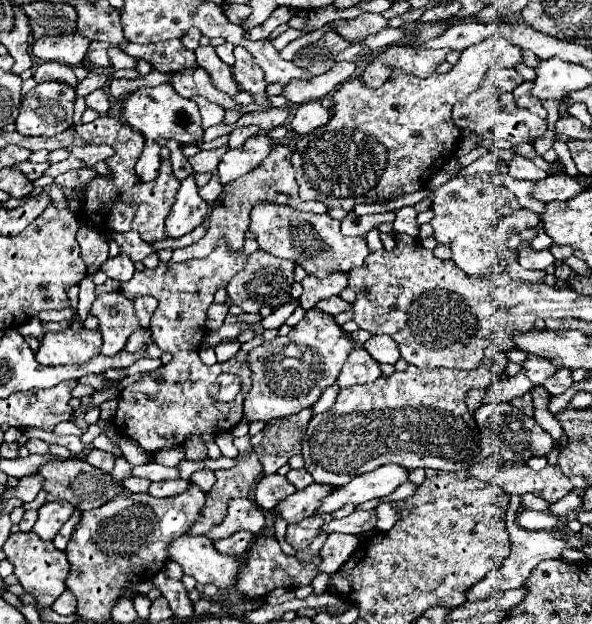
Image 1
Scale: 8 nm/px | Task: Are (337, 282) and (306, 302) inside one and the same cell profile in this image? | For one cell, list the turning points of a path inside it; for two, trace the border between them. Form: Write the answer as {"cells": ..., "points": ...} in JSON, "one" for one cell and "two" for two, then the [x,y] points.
{"cells":"one","points":[[331,289],[312,300]]}

